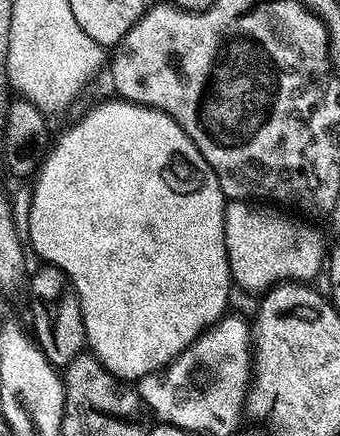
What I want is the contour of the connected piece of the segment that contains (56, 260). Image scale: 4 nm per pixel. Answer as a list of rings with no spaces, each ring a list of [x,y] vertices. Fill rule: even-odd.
[[[108,98],[102,101],[101,106],[88,108],[78,119],[72,128],[60,134],[56,144],[54,141],[50,145],[34,177],[36,180],[29,210],[29,248],[40,261],[61,269],[70,278],[81,302],[87,335],[86,347],[114,376],[120,380],[138,382],[150,372],[166,368],[200,334],[222,320],[228,311],[227,299],[231,296],[233,281],[225,246],[225,197],[214,172],[208,169],[201,150],[192,148],[190,138],[183,133],[181,126],[175,124],[173,118],[160,114],[155,108],[146,108],[144,104],[134,105],[130,100],[122,98]]]

